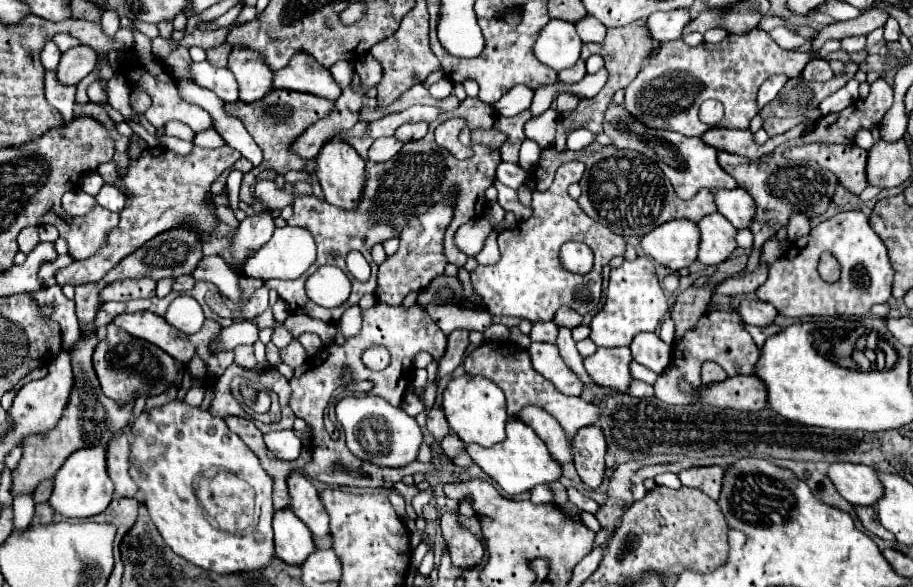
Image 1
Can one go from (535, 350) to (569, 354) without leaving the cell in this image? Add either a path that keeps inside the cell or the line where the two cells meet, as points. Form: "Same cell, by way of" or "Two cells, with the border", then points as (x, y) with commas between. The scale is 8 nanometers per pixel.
Two cells, with the border (555, 344), (562, 360), (579, 375), (585, 387)

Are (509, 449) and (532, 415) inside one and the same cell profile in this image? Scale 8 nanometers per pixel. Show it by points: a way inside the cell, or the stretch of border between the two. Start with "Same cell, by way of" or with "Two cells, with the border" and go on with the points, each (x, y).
Two cells, with the border (515, 417), (526, 426), (530, 425), (530, 428), (546, 443), (550, 454), (562, 465)

